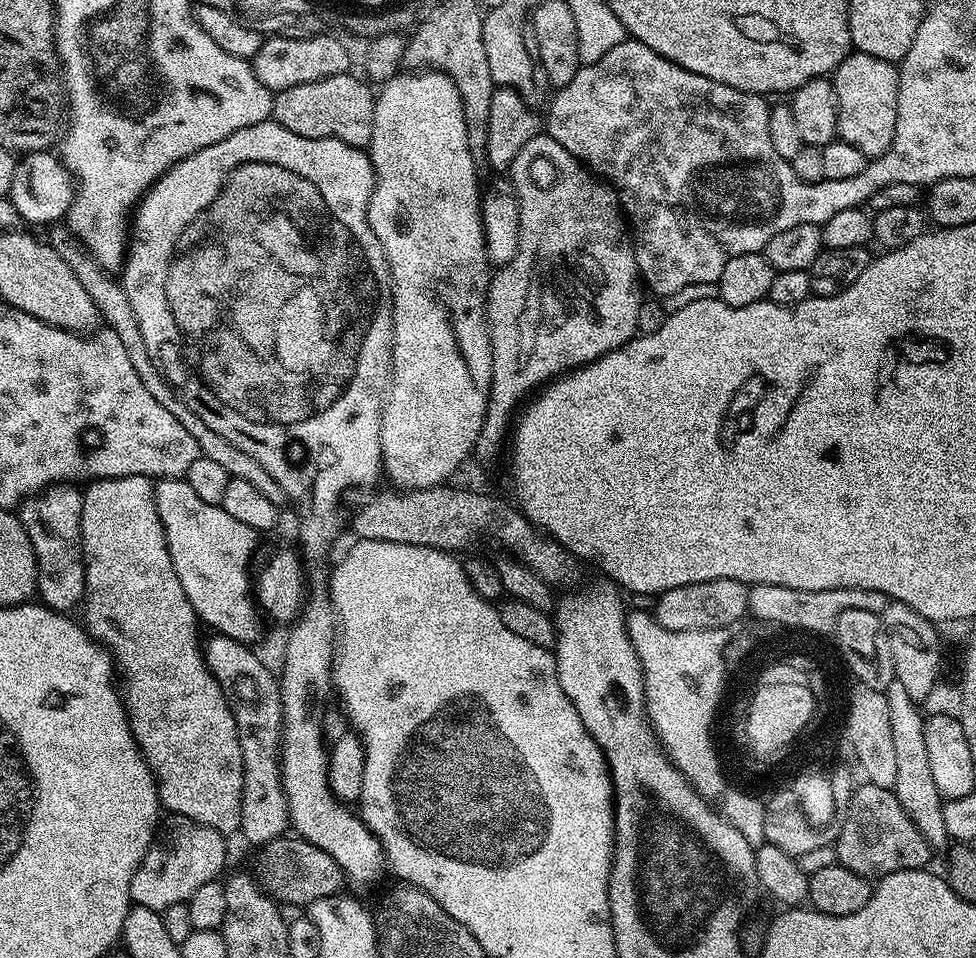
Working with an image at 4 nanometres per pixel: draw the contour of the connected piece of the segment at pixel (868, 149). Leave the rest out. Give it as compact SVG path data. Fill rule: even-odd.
M853 50L831 73L830 79L838 94L839 139L850 146L858 146L858 150L869 158L886 154L894 142L898 122L899 67L891 60L874 58L874 54Z

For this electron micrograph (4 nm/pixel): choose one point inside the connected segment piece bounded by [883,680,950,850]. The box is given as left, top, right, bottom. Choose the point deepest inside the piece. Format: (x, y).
(915, 788)

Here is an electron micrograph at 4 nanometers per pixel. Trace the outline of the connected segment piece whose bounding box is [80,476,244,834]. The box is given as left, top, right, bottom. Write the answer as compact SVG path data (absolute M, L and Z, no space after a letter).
M147 476L94 480L83 489L82 495L84 497L82 522L80 523L80 547L84 554L84 598L82 601L84 617L82 620L87 627L89 636L112 653L114 668L118 673L119 683L122 685L122 699L124 711L128 713L128 725L134 734L140 753L144 756L144 760L156 780L156 793L160 795L161 805L171 815L185 816L202 826L213 828L215 832L221 834L239 833L242 822L242 774L244 773L242 770L242 746L238 746L238 730L234 726L234 714L230 710L226 694L222 694L222 686L218 686L214 674L204 661L202 635L200 636L201 625L198 623L194 606L190 606L190 598L186 598L186 590L182 590L182 582L178 582L178 570L174 570L174 562L170 558L170 550L166 546L162 518L158 518L156 489L153 481Z

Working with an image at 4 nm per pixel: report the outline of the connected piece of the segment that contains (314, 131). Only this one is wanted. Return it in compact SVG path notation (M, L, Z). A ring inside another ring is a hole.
M356 74L322 78L318 82L306 82L277 92L272 102L271 119L294 134L302 134L302 138L330 138L367 149L376 125L377 97L371 92L372 88L359 78Z

